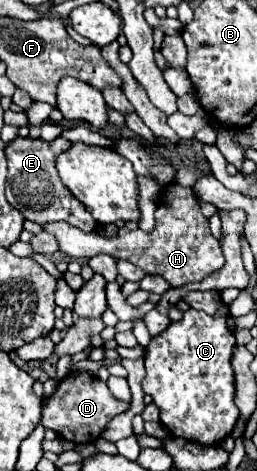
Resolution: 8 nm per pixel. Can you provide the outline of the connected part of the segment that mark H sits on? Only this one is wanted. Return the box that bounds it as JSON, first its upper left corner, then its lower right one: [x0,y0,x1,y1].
[44,182,224,288]

